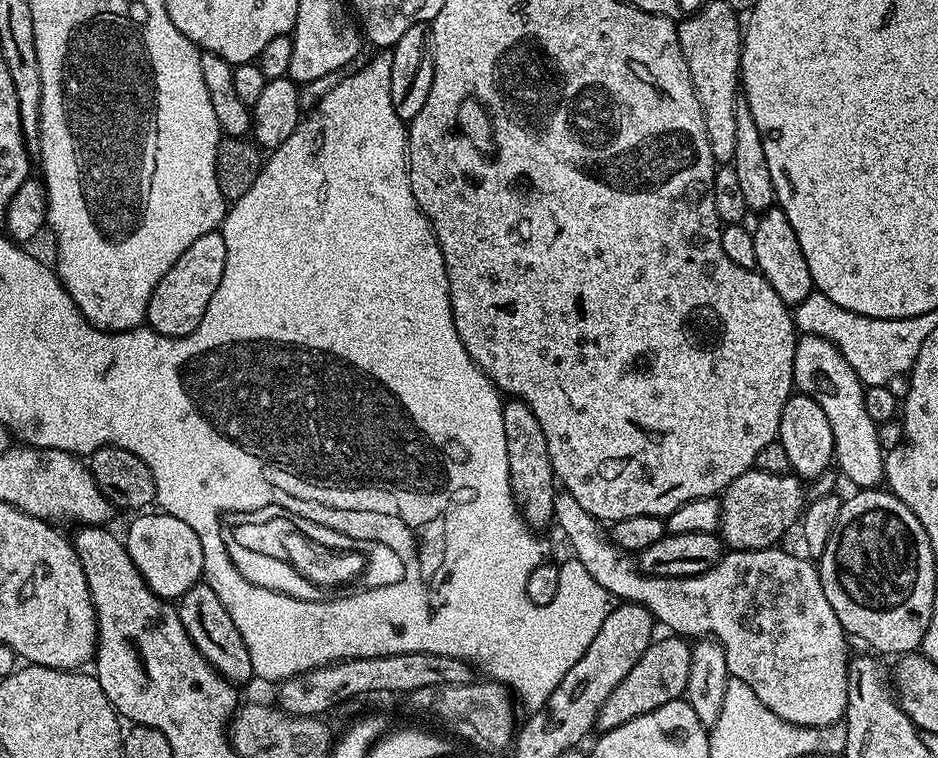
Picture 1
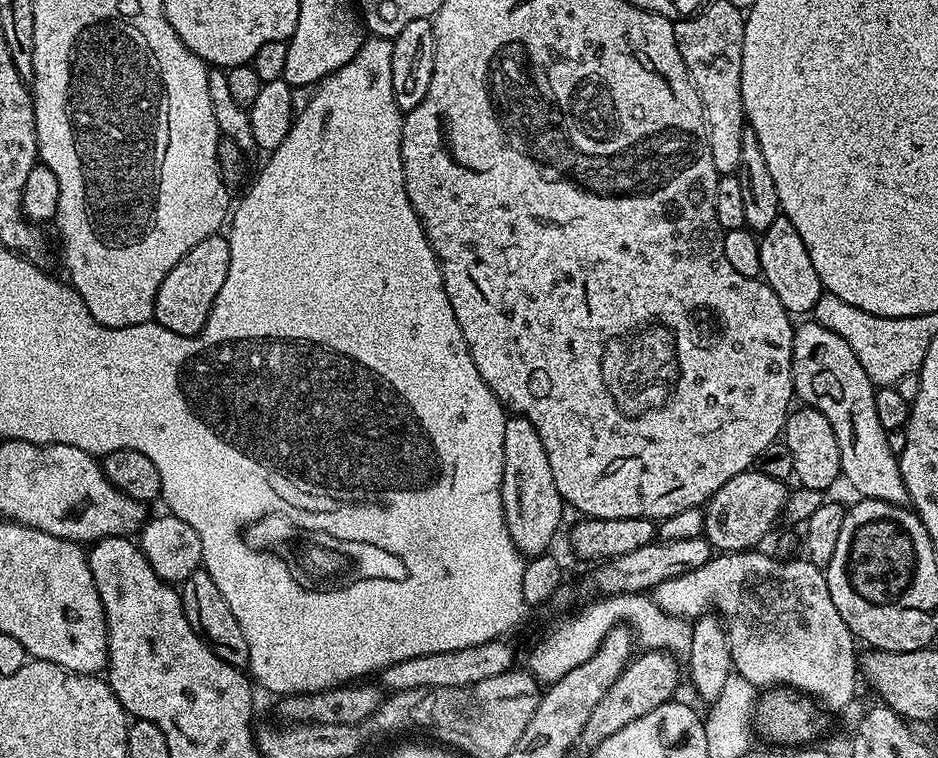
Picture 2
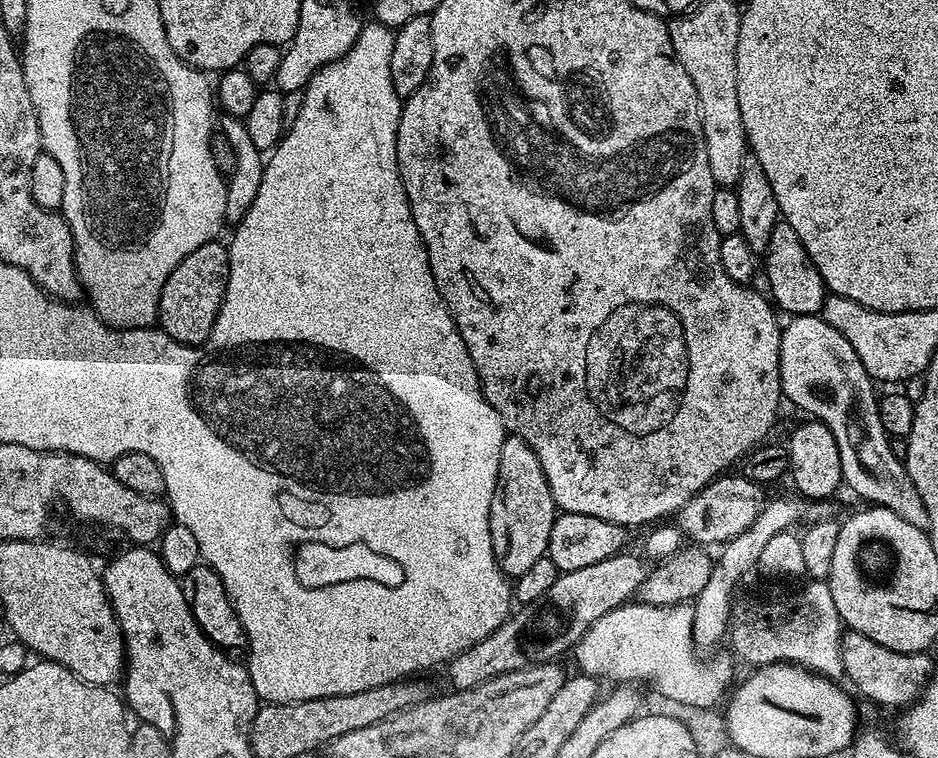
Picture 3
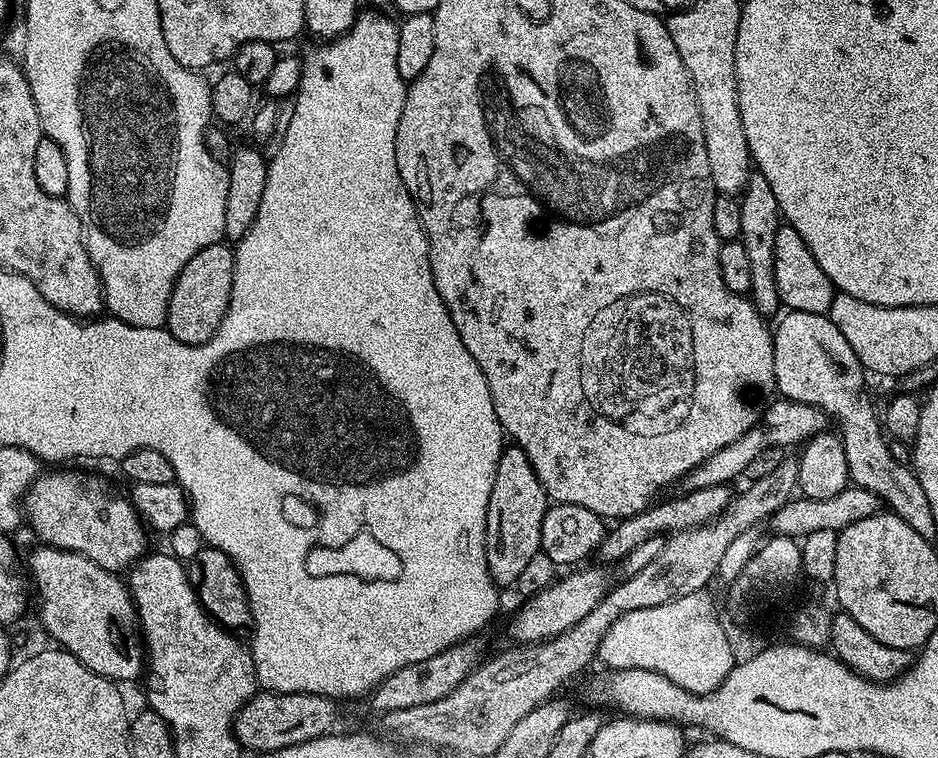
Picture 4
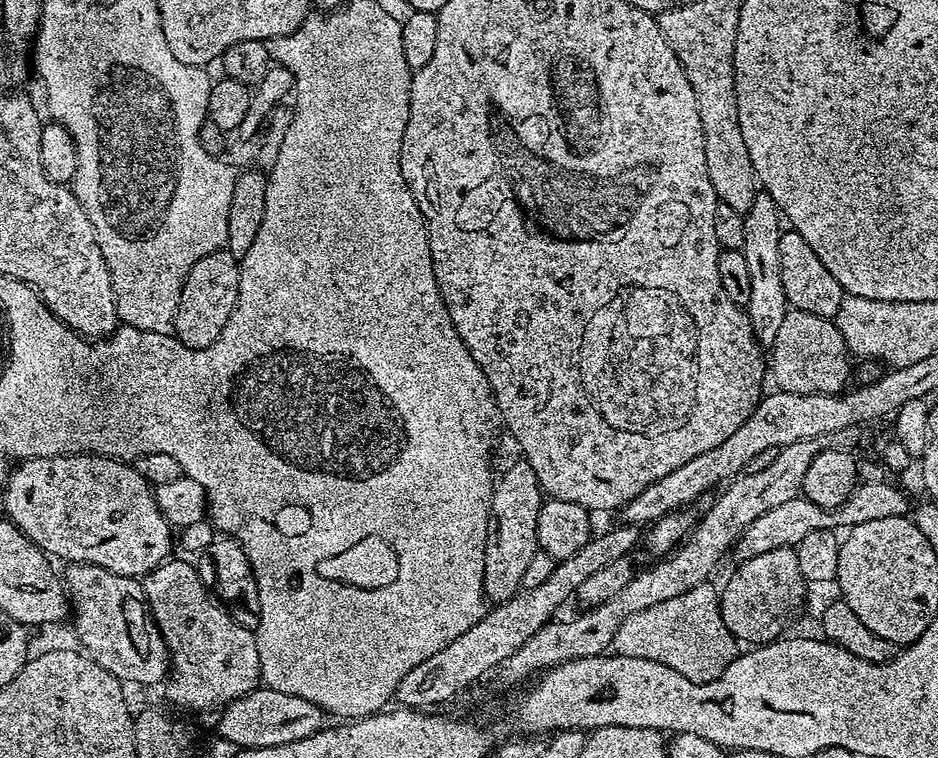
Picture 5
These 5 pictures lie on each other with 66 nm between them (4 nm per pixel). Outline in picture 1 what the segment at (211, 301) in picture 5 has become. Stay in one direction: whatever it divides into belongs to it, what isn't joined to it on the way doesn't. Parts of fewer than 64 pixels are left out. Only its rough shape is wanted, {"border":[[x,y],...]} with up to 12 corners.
{"border":[[223,231],[202,234],[154,286],[147,327],[198,330],[222,270]]}

